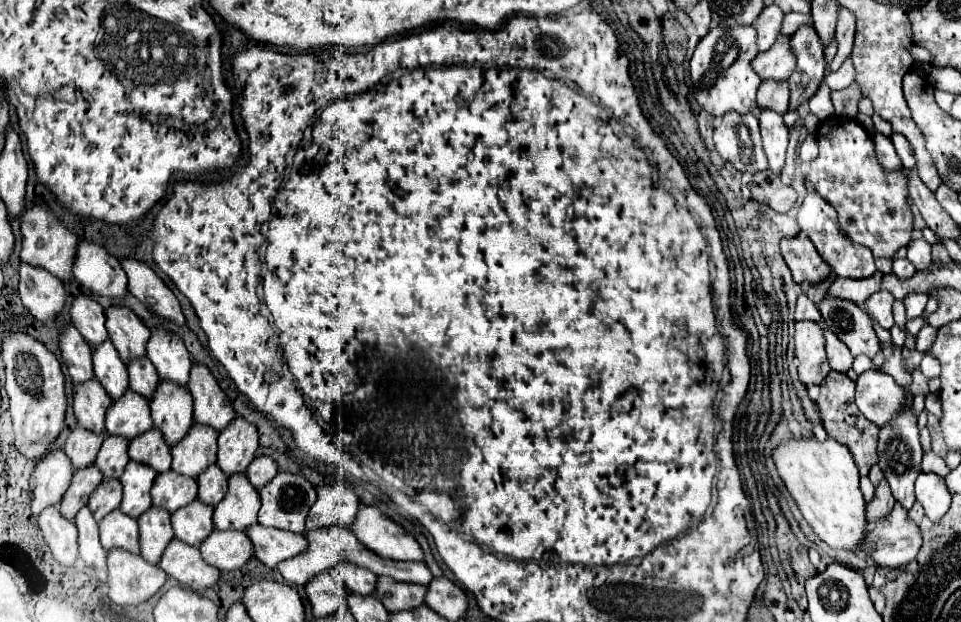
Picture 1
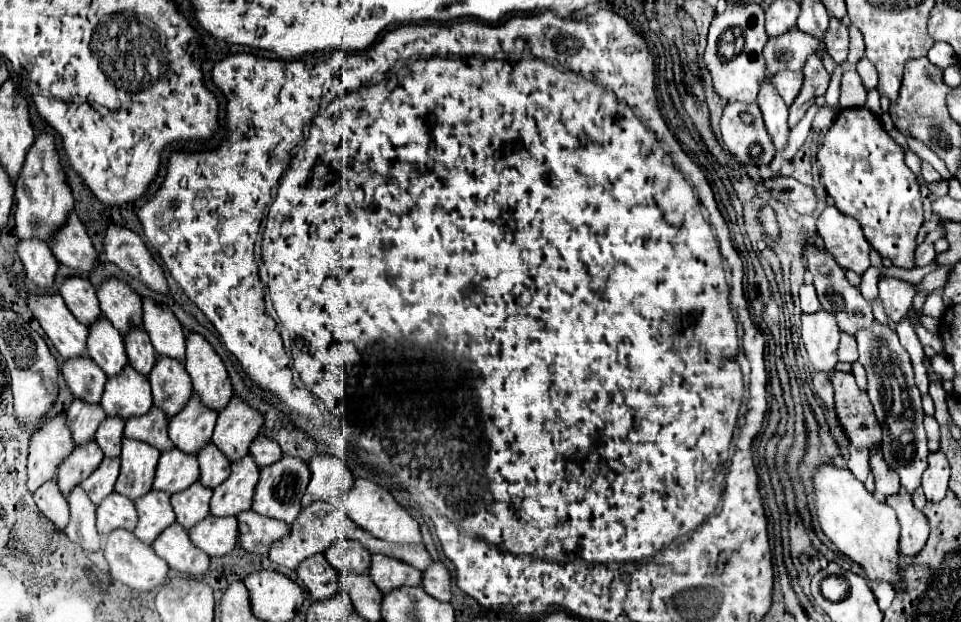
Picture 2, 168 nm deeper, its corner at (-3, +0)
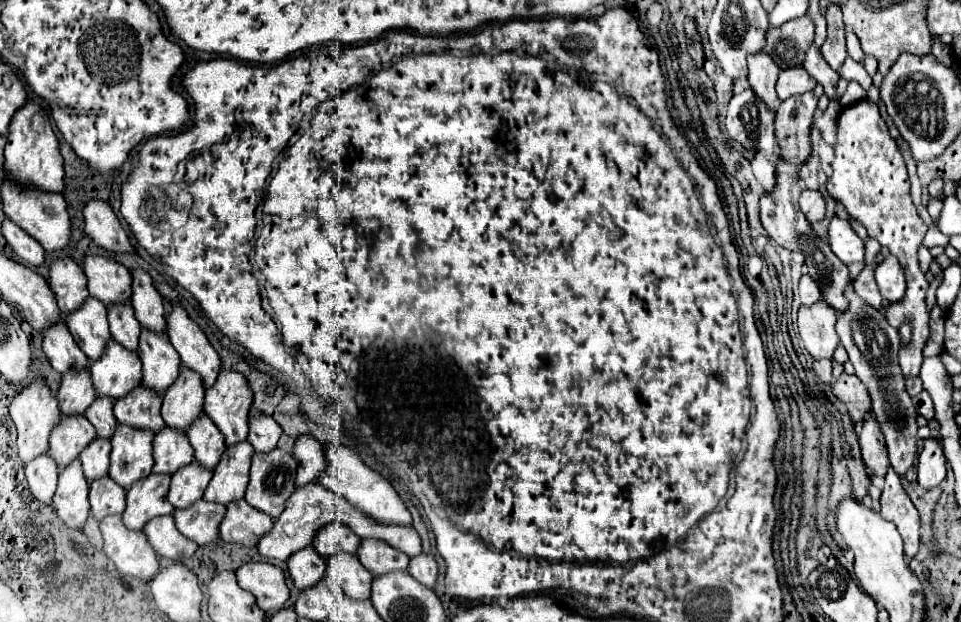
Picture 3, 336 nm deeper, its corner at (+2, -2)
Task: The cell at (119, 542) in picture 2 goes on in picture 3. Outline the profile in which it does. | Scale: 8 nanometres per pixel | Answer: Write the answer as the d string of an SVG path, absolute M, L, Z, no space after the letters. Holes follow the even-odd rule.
M108 515L104 523L100 523L100 531L104 537L104 553L120 575L146 581L158 573L158 557L144 533L126 529L120 515Z

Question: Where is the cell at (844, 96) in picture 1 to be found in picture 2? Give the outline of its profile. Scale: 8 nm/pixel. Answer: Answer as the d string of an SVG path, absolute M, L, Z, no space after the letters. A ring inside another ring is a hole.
M863 57L863 59L857 63L857 73L861 75L861 79L863 79L863 83L865 83L867 89L873 89L873 87L879 83L877 69L875 69L875 65L873 65L867 57Z

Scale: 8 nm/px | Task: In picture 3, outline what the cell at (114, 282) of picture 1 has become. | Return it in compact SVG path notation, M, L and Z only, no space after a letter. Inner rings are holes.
M4 181L2 203L4 203L6 217L14 221L18 227L22 227L28 235L36 237L36 241L42 243L42 247L48 253L64 251L68 247L70 235L72 235L72 223L70 223L70 215L66 211L66 201L62 195L42 193L42 191L20 191L18 187L12 187L8 181Z

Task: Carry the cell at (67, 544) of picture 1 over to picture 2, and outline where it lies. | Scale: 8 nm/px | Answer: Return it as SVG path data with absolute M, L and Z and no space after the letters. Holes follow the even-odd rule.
M55 479L45 481L35 493L33 493L35 503L39 505L41 513L55 523L55 527L59 531L65 529L67 521L69 521L69 505L67 499L63 497L63 493L59 491L59 485Z

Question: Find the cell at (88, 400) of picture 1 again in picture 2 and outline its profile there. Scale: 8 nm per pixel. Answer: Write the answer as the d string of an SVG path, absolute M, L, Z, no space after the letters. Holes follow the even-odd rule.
M75 357L67 359L63 363L63 377L73 393L73 397L81 397L85 401L99 403L103 385L107 381L107 375L103 373L101 367L95 365L91 357Z

